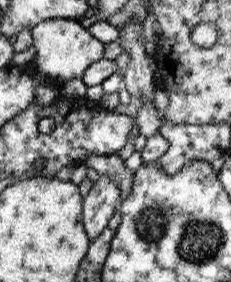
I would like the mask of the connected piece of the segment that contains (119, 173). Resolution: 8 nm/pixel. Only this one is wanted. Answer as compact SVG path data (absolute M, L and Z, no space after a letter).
M92 153L84 159L83 163L88 168L93 167L98 173L105 174L119 187L121 202L129 197L134 176L126 171L124 161L118 155L95 155Z

